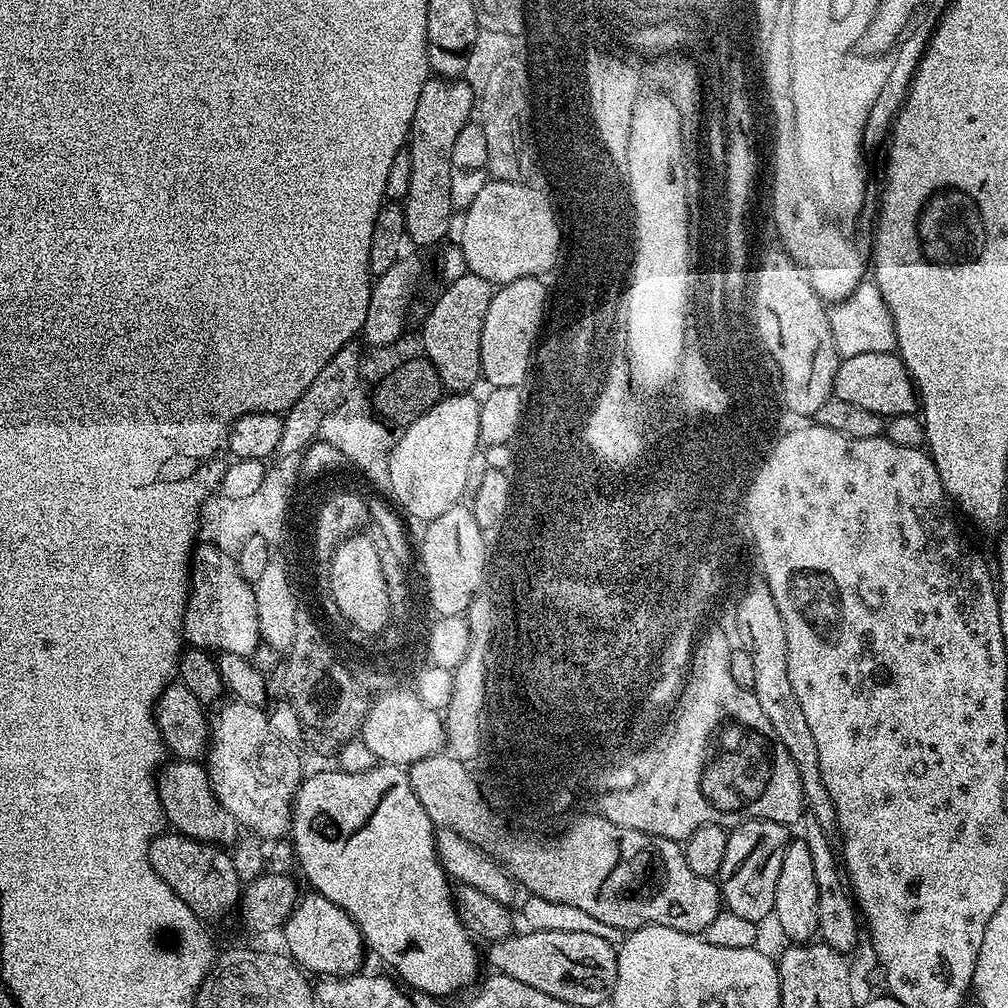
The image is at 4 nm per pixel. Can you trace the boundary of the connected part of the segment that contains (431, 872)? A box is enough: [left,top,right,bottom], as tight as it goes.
[290,762,480,998]

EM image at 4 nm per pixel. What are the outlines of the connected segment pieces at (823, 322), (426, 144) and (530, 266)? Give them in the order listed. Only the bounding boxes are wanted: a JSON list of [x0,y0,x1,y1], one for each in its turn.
[[750,250,842,417],[402,78,474,249],[458,179,556,286]]

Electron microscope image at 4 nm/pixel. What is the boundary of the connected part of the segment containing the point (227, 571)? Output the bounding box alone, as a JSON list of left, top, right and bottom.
[183,542,262,657]

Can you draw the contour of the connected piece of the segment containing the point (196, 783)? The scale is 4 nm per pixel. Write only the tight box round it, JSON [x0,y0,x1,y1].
[156,759,238,846]

